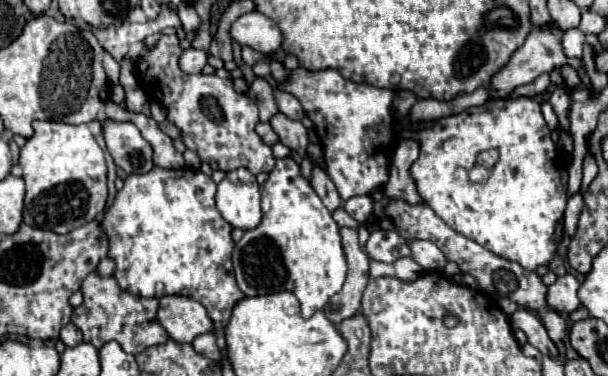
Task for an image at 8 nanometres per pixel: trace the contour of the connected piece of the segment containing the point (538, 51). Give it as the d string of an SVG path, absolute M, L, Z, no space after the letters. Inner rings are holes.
M551 26L551 28L547 28L547 30L535 28L535 30L529 34L529 38L525 40L525 44L513 52L513 58L509 58L509 62L493 76L493 82L489 82L489 96L491 96L491 98L507 98L517 86L529 84L529 82L535 80L539 74L551 72L553 68L559 68L559 66L563 66L563 64L575 66L575 68L579 70L579 74L581 74L582 82L585 85L589 85L590 79L588 75L583 72L583 66L581 66L583 62L577 60L577 58L567 58L567 56L565 56L563 46L561 46L561 34L563 34L563 32L561 32L559 28L555 28L555 26Z

